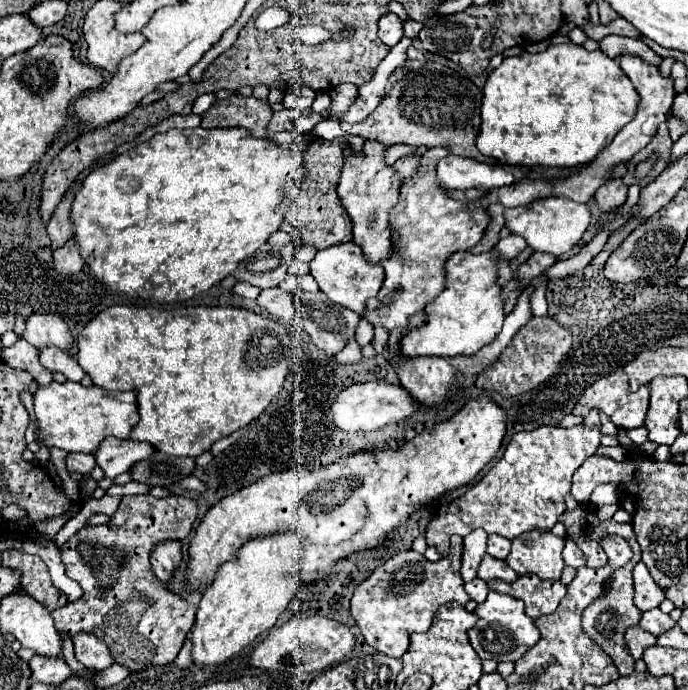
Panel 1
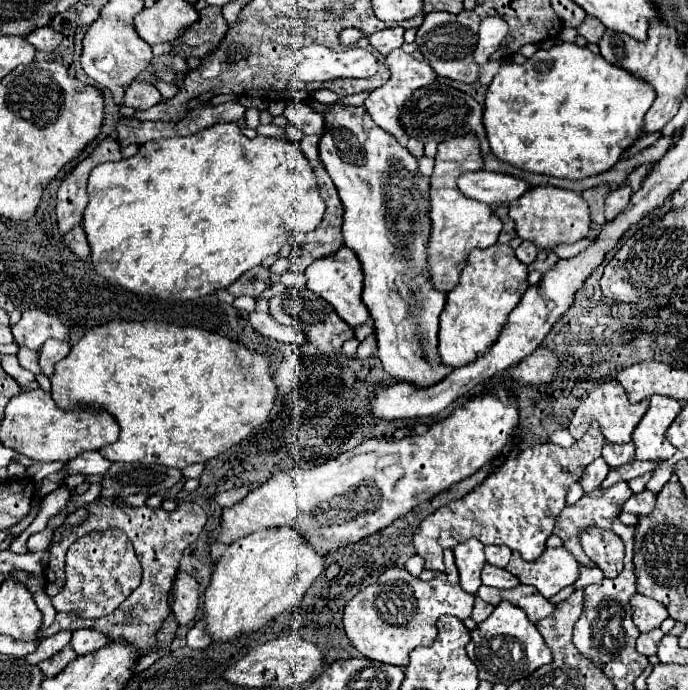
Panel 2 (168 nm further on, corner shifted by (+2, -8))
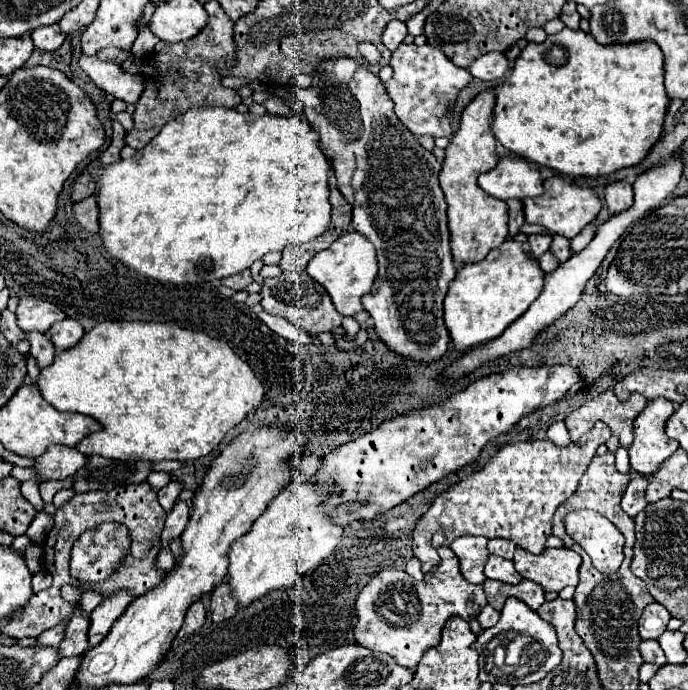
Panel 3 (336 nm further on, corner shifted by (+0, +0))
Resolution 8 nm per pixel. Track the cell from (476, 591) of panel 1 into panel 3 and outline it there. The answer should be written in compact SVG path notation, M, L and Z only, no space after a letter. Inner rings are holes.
M484 606L478 616L478 622L480 622L482 630L486 630L486 628L492 628L498 622L498 618L500 618L500 612L494 612L492 606Z

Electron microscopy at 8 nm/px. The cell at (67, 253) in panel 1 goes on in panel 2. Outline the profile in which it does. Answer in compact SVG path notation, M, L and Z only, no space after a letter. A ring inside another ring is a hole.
M82 226L72 228L66 236L64 236L64 244L68 246L70 252L74 252L76 256L80 256L80 260L86 260L90 256L90 246L86 240L86 234L82 230Z

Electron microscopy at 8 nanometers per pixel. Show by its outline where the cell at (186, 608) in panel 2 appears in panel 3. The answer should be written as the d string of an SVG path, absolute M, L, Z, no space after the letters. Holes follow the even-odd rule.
M194 602L190 606L190 610L186 612L186 618L184 618L184 624L178 632L178 638L184 638L184 636L190 636L194 634L198 628L202 628L206 622L206 610L202 606L202 602Z

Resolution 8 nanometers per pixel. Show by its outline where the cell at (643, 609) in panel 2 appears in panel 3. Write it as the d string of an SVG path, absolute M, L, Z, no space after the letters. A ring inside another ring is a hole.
M650 604L646 606L642 618L640 618L640 638L642 640L658 640L658 636L666 630L670 612L662 604Z

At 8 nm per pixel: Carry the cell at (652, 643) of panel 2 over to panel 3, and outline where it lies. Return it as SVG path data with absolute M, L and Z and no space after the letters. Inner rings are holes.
M642 640L640 642L640 654L642 654L644 662L652 662L656 666L666 664L666 656L664 656L664 652L656 640Z

